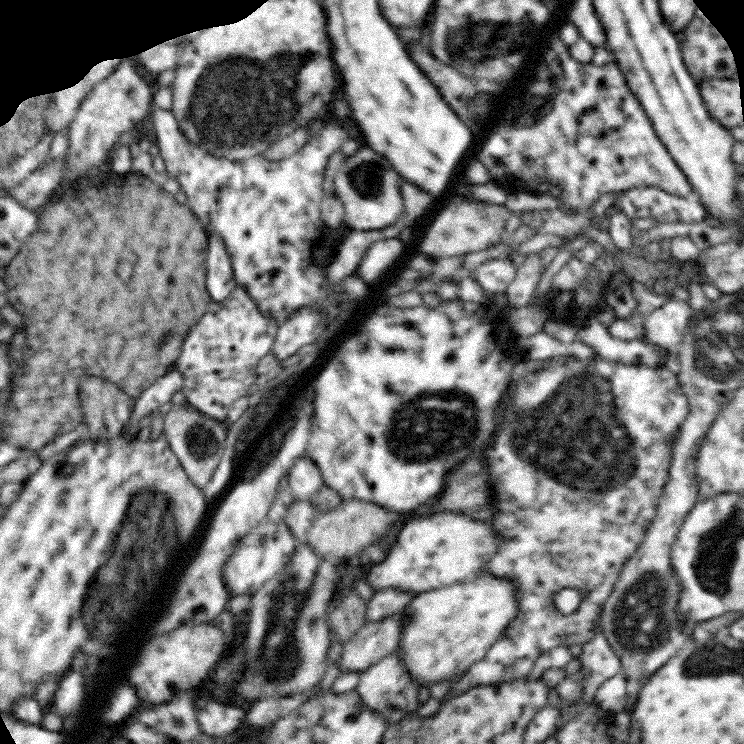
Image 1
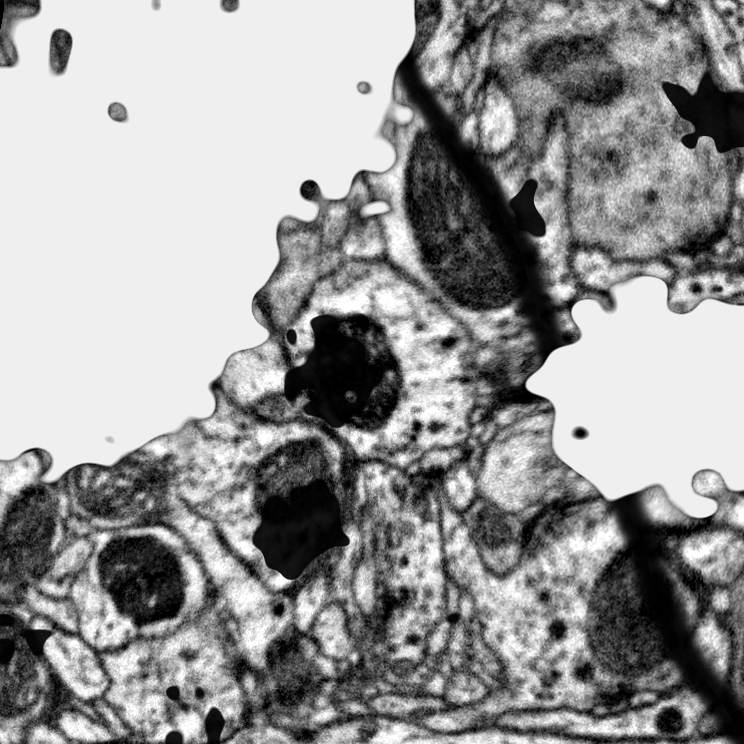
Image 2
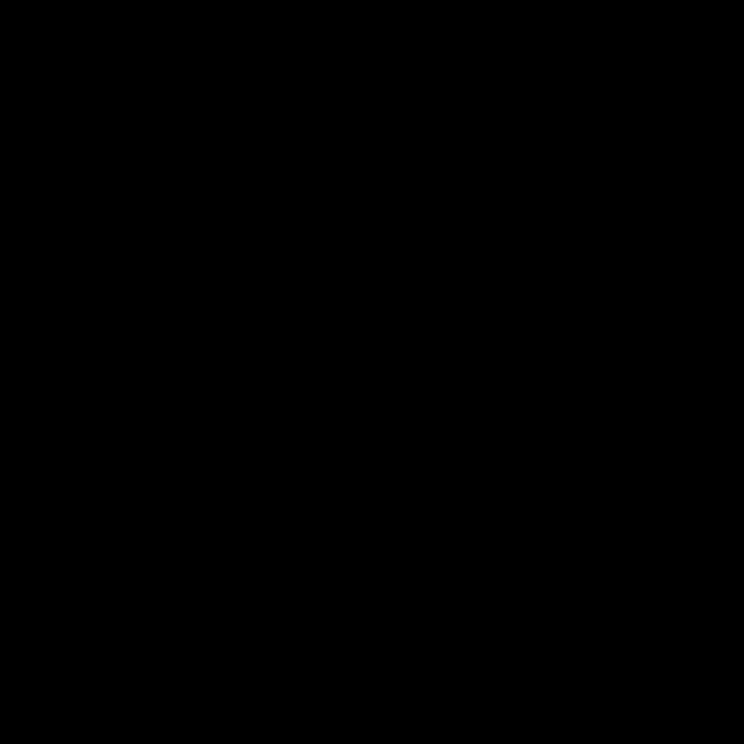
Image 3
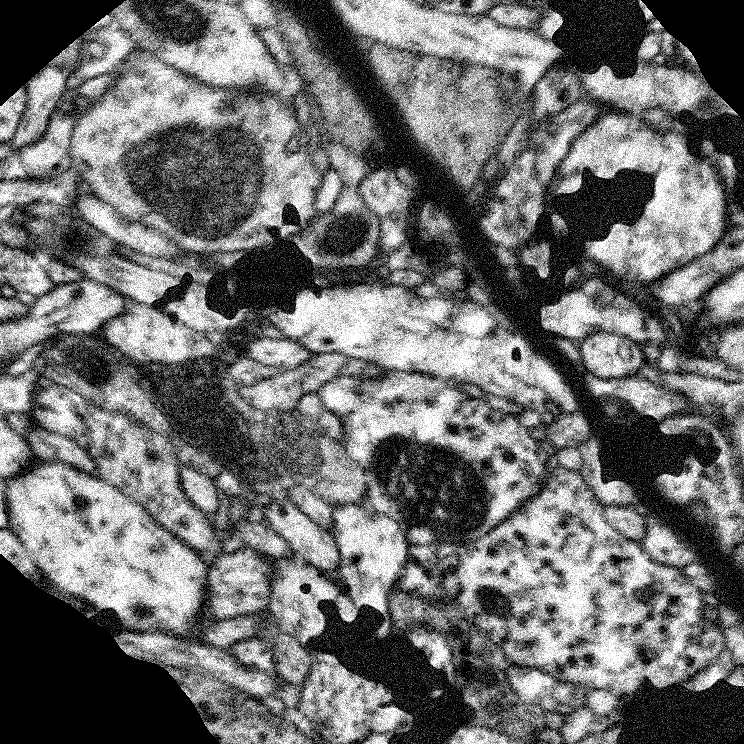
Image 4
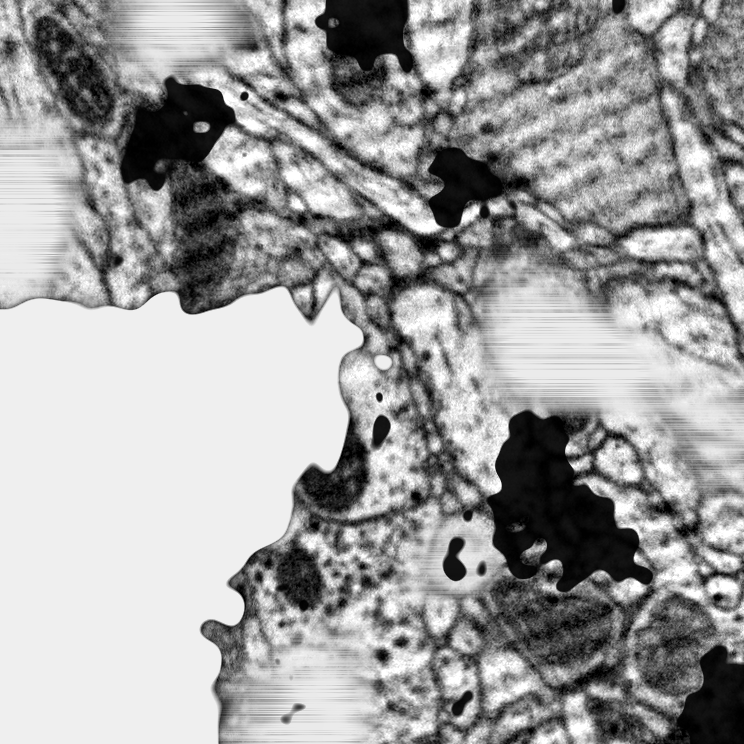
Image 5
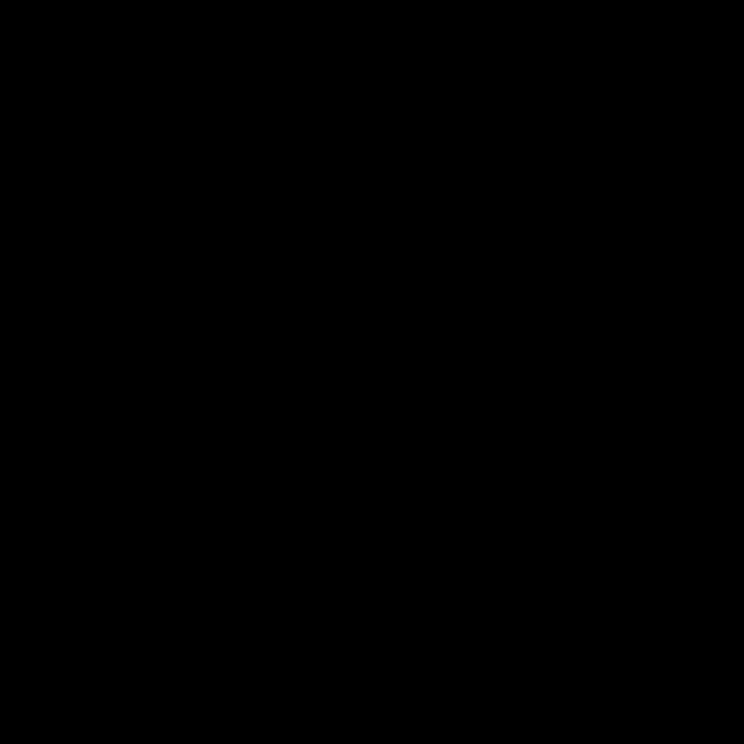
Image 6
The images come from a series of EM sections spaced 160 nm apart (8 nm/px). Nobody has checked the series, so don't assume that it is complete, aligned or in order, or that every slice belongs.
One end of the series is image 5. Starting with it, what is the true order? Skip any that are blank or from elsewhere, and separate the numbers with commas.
5, 4, 2, 1

